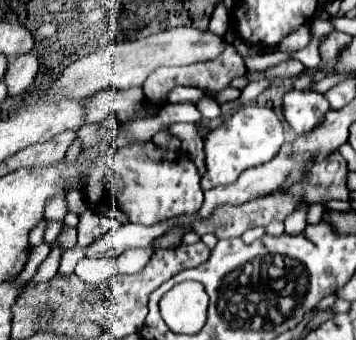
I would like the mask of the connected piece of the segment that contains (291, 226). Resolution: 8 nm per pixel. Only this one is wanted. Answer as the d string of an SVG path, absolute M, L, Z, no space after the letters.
M301 203L299 209L295 209L287 219L285 219L285 233L297 233L299 229L307 225L307 207Z

